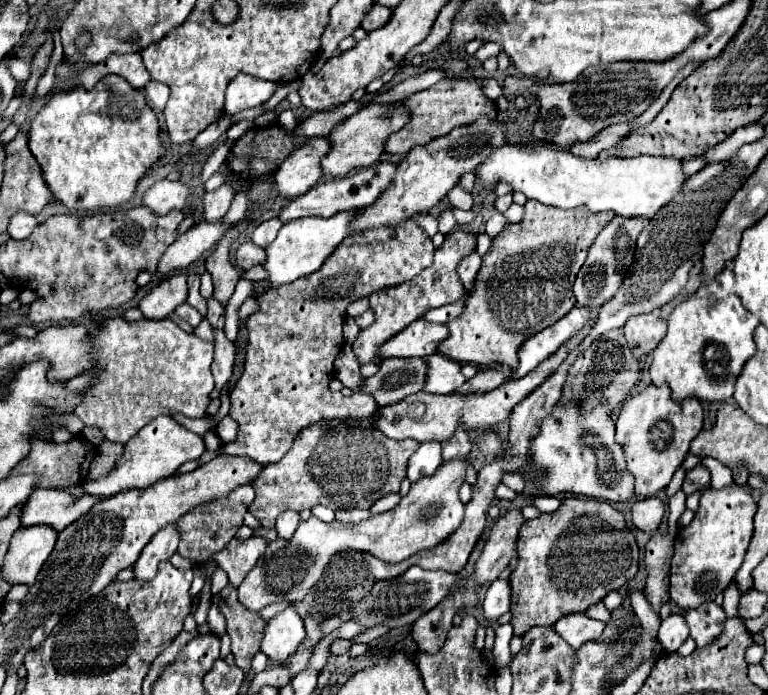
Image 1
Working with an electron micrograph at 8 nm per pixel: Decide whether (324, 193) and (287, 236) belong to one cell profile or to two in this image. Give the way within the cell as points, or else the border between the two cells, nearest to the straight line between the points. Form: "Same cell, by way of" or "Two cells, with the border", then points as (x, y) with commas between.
Two cells, with the border (283, 224), (290, 224), (292, 221), (302, 220), (304, 217), (328, 218), (342, 211), (356, 211)

